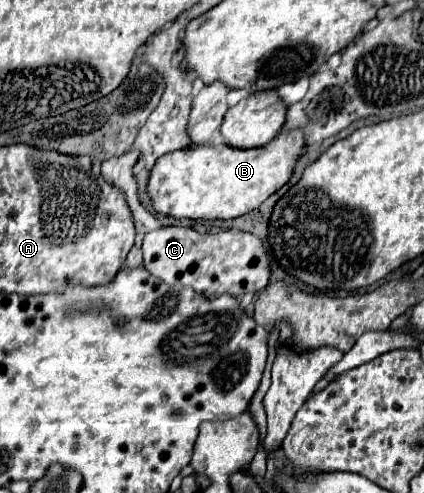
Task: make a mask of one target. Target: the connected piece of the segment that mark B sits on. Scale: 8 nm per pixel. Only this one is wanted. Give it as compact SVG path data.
M300 131L278 133L270 143L256 149L234 149L224 143L186 147L166 153L148 175L146 191L156 191L152 205L160 215L176 219L236 219L256 211L292 175L304 149Z

